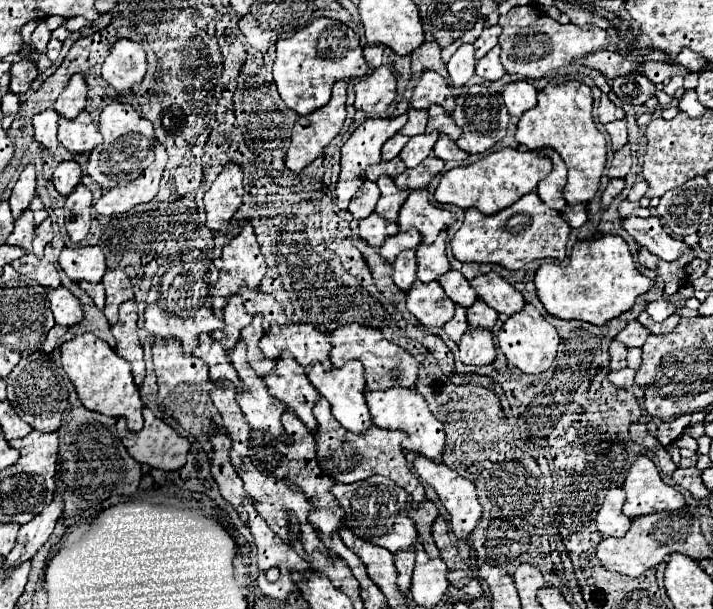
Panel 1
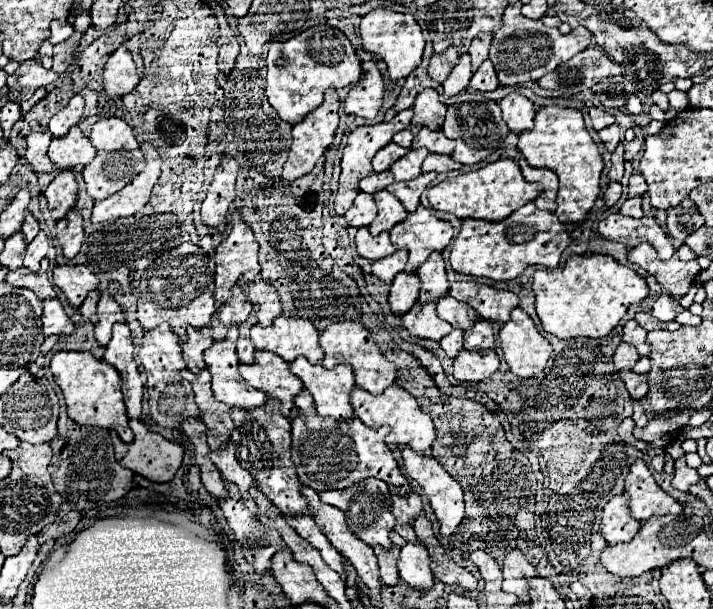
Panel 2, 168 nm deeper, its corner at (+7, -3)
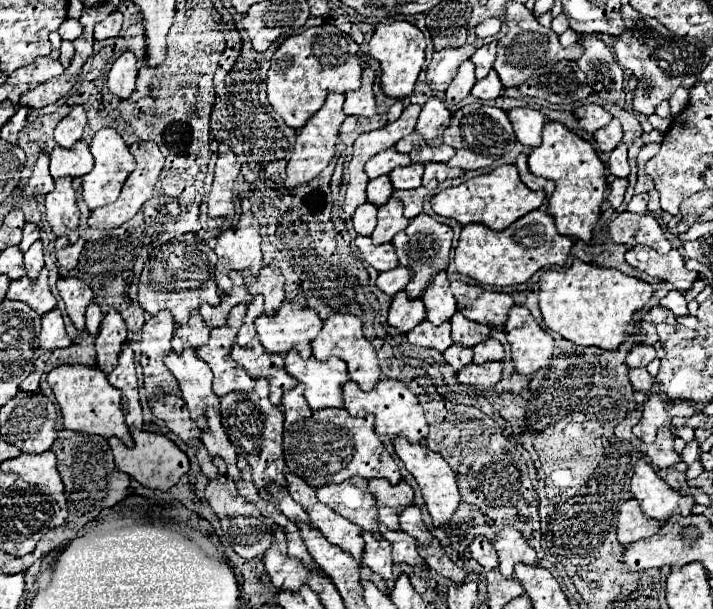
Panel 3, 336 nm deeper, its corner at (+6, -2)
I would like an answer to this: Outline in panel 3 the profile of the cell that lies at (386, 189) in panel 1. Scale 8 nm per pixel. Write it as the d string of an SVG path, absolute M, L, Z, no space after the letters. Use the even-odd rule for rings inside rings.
M391 197L385 205L379 207L379 221L375 231L371 233L371 239L375 245L387 243L393 239L395 233L403 231L407 225L409 225L409 219L403 215L403 203Z

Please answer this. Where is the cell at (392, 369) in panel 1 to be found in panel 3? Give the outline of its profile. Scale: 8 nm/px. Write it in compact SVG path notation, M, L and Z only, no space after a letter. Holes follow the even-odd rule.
M347 313L347 315L331 315L323 321L323 329L313 339L313 357L319 361L325 361L329 357L339 357L347 363L351 379L361 387L361 391L371 391L377 381L381 379L381 367L375 353L375 347L363 337L363 323L359 317Z

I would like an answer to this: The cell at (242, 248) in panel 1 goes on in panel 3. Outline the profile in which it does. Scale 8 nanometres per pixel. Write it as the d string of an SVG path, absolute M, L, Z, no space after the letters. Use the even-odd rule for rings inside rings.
M251 211L241 213L241 217L217 237L215 253L219 257L215 265L215 279L219 285L229 281L229 271L251 269L253 275L259 275L261 235L259 223Z

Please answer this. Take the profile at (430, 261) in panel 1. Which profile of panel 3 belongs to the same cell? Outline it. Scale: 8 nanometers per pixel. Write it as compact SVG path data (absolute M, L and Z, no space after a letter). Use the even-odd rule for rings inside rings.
M439 271L433 275L433 279L429 281L421 299L427 309L427 321L431 321L433 325L449 321L453 317L453 313L457 311L455 297L449 291L449 281L447 281L445 271Z

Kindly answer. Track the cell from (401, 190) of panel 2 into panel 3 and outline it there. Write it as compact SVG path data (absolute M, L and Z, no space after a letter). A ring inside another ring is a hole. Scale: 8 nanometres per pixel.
M421 185L417 189L395 189L393 197L401 199L405 205L405 217L413 219L423 211L423 199L427 195L427 187Z

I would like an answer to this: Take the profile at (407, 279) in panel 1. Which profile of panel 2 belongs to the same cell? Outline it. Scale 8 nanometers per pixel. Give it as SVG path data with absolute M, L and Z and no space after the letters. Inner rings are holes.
M400 272L394 282L392 282L392 290L388 296L392 314L400 316L406 314L406 310L410 310L410 306L416 304L418 300L418 290L420 290L420 280L416 274L406 274Z

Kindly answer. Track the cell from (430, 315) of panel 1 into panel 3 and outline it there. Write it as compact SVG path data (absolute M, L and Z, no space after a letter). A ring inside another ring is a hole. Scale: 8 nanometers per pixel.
M421 321L417 327L413 327L407 333L409 343L421 345L421 347L433 347L437 351L445 351L453 339L451 339L451 323L445 321L441 325L431 325L429 321Z

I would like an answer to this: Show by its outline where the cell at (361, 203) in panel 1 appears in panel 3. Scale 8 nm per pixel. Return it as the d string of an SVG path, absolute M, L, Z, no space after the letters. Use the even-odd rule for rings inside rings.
M363 203L353 213L353 225L359 235L371 235L377 225L377 207L373 203Z

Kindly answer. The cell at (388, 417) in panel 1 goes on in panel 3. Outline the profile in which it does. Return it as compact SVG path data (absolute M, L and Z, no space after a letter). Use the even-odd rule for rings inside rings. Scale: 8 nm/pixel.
M381 379L373 391L365 393L355 385L355 381L347 381L343 385L343 399L345 399L345 409L353 417L361 417L363 413L373 413L375 415L375 431L377 435L385 437L395 437L395 435L405 435L409 443L421 443L429 435L429 423L425 419L425 413L417 401L417 397L405 387L405 383L397 379Z

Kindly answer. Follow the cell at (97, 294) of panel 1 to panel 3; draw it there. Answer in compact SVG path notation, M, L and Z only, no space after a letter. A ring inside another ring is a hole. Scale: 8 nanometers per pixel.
M89 303L85 317L87 317L87 329L89 329L89 333L95 335L99 331L99 325L101 325L101 319L103 319L101 307L97 303Z

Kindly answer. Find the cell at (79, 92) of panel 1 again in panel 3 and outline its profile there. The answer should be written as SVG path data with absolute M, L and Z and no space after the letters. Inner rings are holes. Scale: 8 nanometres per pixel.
M75 105L73 111L57 123L55 133L53 133L55 135L55 143L59 147L71 147L75 141L81 139L85 123L87 123L87 117L85 117L83 105Z

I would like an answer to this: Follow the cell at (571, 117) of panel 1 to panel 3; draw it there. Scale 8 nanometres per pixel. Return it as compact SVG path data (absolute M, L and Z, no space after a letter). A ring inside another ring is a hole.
M547 121L543 127L543 143L533 147L529 153L529 169L533 175L541 175L555 181L555 191L547 207L557 223L557 231L589 243L593 227L601 213L599 207L605 199L607 187L605 165L593 145L581 139L561 121Z

